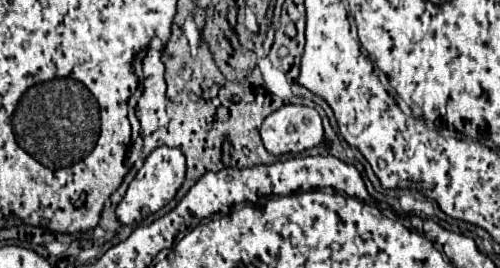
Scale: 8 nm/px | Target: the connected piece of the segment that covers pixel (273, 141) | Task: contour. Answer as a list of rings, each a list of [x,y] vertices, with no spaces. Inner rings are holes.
[[[284,105],[270,113],[260,129],[264,147],[274,155],[300,153],[324,139],[316,109],[306,105]]]

